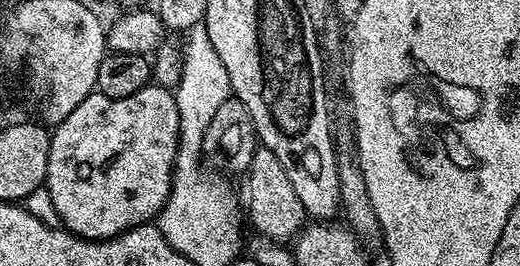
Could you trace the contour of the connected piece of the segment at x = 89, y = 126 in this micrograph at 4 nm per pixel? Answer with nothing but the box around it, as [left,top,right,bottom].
[46,84,178,240]

